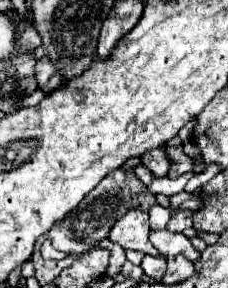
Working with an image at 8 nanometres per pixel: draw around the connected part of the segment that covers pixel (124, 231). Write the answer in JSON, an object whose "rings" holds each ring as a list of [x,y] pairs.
{"rings":[[[128,210],[128,214],[122,220],[118,220],[110,230],[110,240],[120,244],[124,250],[140,250],[150,256],[162,256],[148,240],[148,234],[150,234],[148,212]]]}

